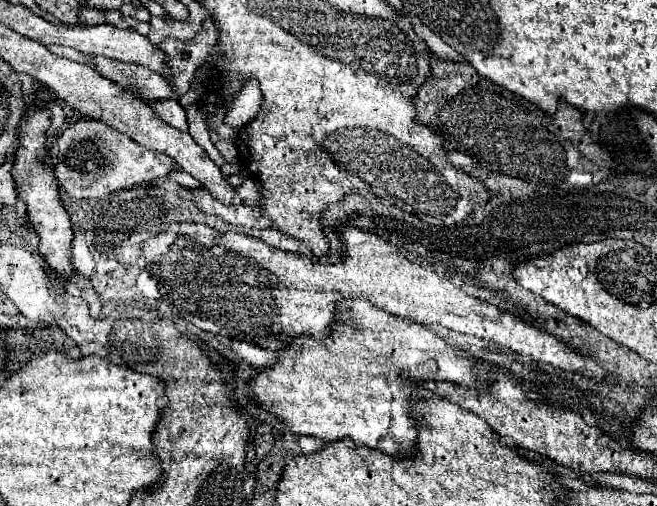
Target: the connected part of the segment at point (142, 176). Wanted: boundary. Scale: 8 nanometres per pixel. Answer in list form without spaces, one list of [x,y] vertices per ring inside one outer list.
[[[77,121],[69,125],[57,137],[57,149],[53,149],[53,173],[63,193],[73,201],[109,197],[109,193],[121,193],[121,189],[137,189],[139,185],[151,185],[155,179],[169,175],[175,161],[165,153],[147,149],[135,143],[131,137],[107,127],[101,121]]]

